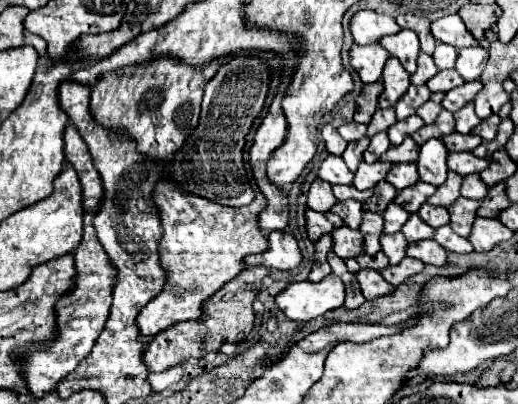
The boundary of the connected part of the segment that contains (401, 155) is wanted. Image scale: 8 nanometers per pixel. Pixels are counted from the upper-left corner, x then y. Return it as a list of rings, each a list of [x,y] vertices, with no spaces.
[[[407,138],[403,140],[403,144],[399,146],[391,146],[387,150],[387,154],[381,156],[381,160],[387,160],[387,162],[417,162],[419,158],[419,146],[413,142],[413,138]]]

